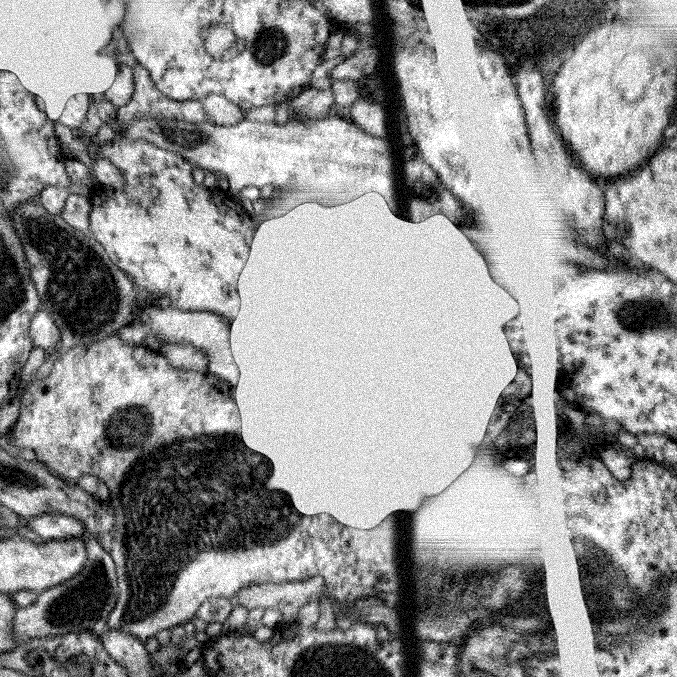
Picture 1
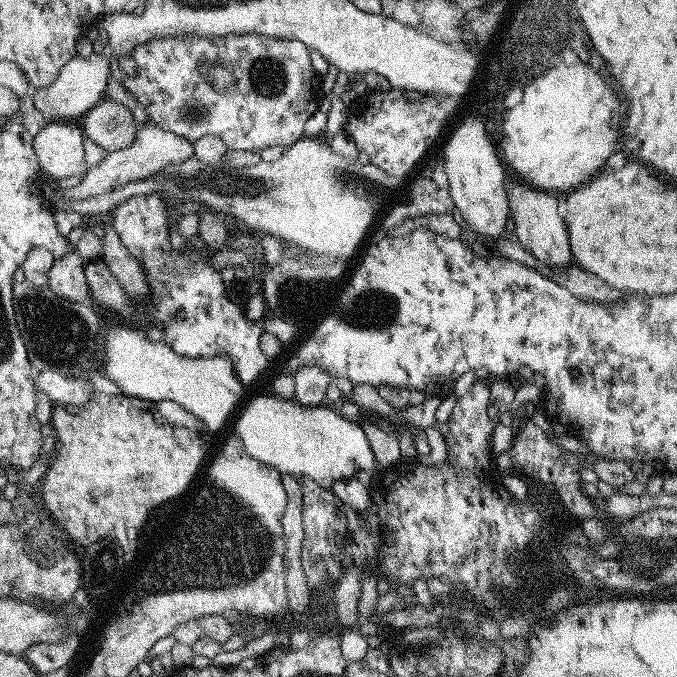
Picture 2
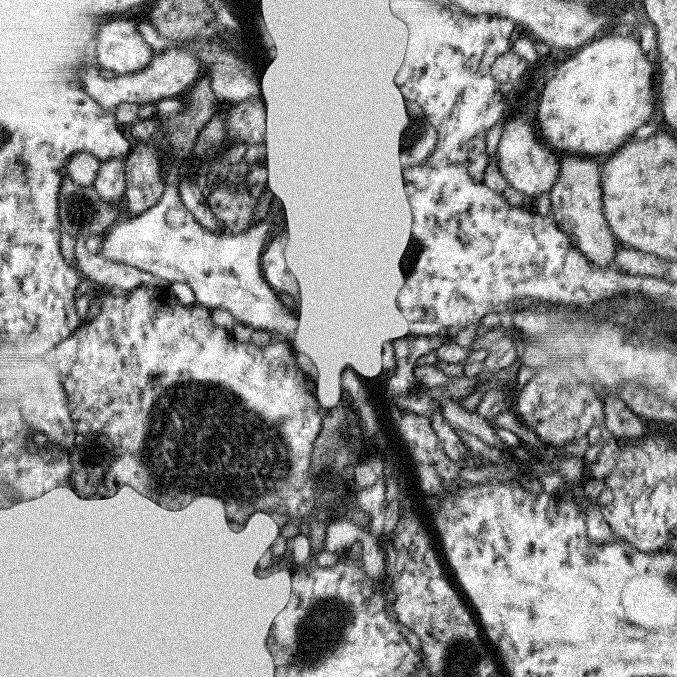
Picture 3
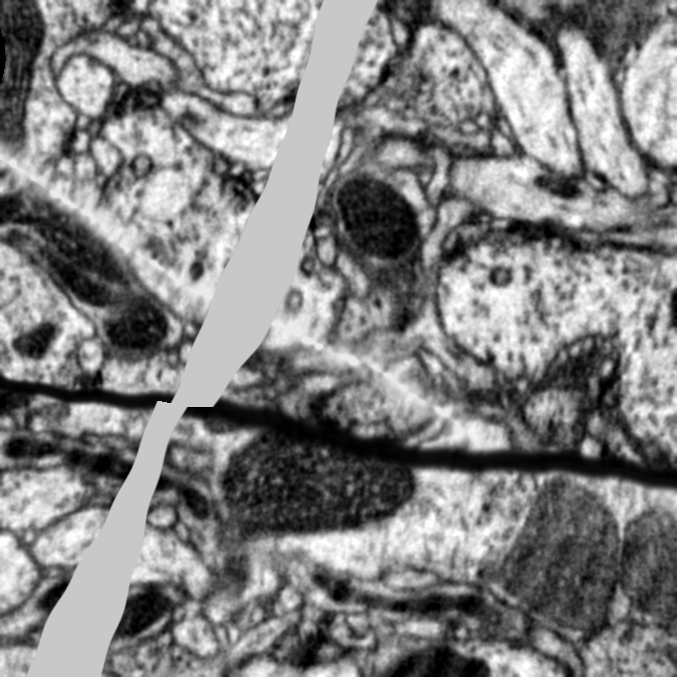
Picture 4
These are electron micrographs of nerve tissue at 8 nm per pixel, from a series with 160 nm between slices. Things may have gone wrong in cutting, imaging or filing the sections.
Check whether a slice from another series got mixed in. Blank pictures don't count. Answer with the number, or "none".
none

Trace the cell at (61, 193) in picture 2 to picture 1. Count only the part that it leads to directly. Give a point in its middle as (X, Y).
(149, 101)

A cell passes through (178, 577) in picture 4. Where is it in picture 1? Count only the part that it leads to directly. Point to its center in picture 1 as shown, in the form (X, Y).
(9, 564)

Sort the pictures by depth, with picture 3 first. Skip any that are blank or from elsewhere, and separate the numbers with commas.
3, 2, 1, 4

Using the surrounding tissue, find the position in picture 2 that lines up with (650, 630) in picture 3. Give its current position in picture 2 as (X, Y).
(659, 671)

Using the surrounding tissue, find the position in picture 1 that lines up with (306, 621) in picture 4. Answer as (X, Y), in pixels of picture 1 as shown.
(237, 627)

